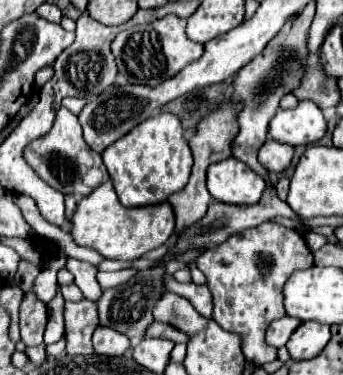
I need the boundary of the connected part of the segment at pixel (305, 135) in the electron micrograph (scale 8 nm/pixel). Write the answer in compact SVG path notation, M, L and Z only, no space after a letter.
M300 101L292 109L278 109L272 117L268 135L286 145L308 145L322 139L326 121L322 111L312 101Z

